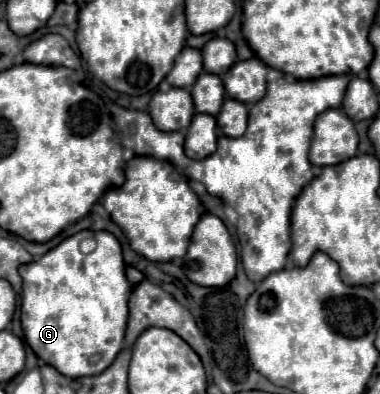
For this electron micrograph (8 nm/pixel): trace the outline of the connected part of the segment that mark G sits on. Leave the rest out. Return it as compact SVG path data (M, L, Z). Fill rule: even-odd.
M79 231L55 249L47 251L39 261L19 267L23 280L21 292L21 325L26 344L39 359L53 365L65 377L99 375L105 371L123 347L127 327L127 301L131 283L125 277L125 263L119 241L107 231Z

